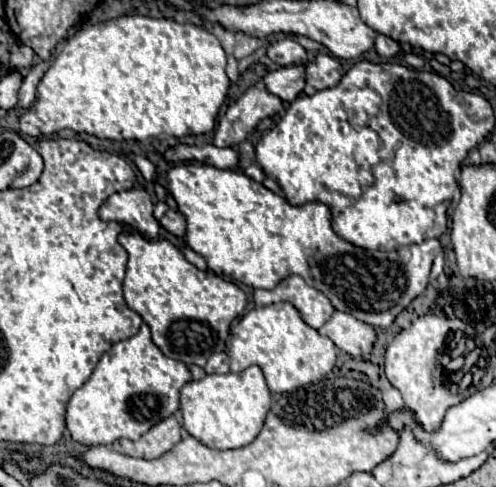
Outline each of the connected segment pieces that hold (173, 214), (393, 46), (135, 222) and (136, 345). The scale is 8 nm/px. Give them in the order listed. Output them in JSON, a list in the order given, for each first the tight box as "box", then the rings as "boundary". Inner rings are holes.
[{"box":[161,210,185,238],"boundary":[[[167,210],[165,216],[161,218],[161,226],[167,232],[175,234],[177,238],[183,238],[185,236],[185,218],[177,210]]]},{"box":[375,34,399,58],"boundary":[[[377,34],[375,38],[375,50],[379,56],[385,56],[385,58],[393,58],[397,52],[399,52],[399,44],[383,34]]]},{"box":[99,190,161,238],"boundary":[[[127,190],[109,196],[99,208],[99,218],[129,224],[147,238],[157,238],[161,228],[153,218],[153,202],[145,190]]]},{"box":[67,324,191,446],"boundary":[[[143,324],[139,332],[127,340],[117,342],[109,352],[105,352],[95,366],[91,378],[75,390],[67,404],[67,428],[71,438],[85,446],[107,446],[115,440],[141,438],[151,426],[159,424],[163,418],[169,418],[179,410],[179,390],[191,380],[189,368],[173,358],[167,358],[151,340],[149,326]]]}]

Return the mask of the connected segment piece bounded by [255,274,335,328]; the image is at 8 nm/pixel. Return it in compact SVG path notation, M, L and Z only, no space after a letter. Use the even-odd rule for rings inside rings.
M295 274L283 278L279 286L275 286L273 290L261 290L261 288L255 290L257 306L267 306L283 300L291 302L311 328L321 328L327 322L327 318L331 318L331 314L335 312L333 304L323 292L307 286L305 280Z

